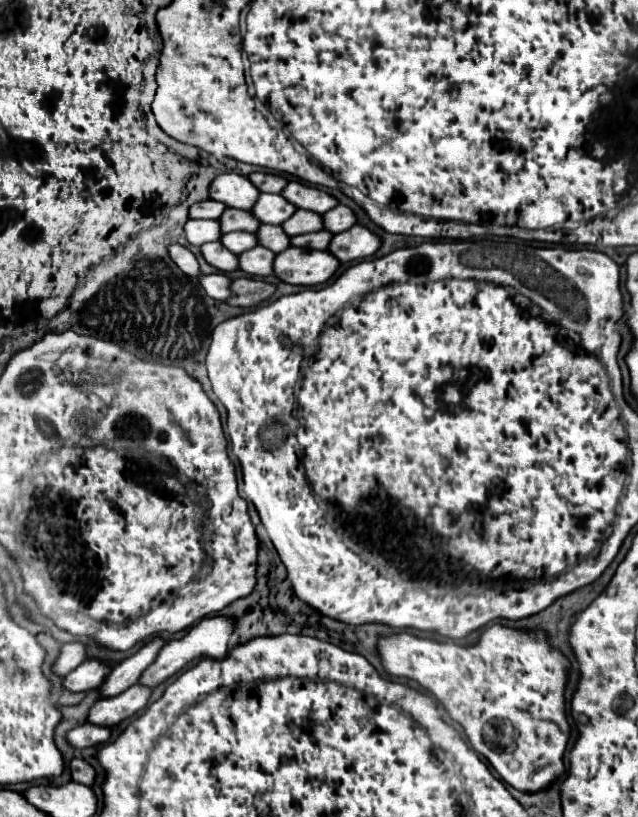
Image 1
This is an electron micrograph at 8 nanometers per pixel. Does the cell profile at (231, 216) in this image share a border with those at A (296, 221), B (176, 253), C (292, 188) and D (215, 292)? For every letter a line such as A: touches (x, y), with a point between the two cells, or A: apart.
A: apart
B: apart
C: apart
D: apart

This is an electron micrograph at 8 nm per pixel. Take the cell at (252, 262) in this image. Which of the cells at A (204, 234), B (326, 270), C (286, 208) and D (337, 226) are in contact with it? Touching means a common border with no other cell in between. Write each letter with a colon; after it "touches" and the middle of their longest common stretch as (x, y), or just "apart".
A: apart
B: touches (273, 264)
C: apart
D: apart

